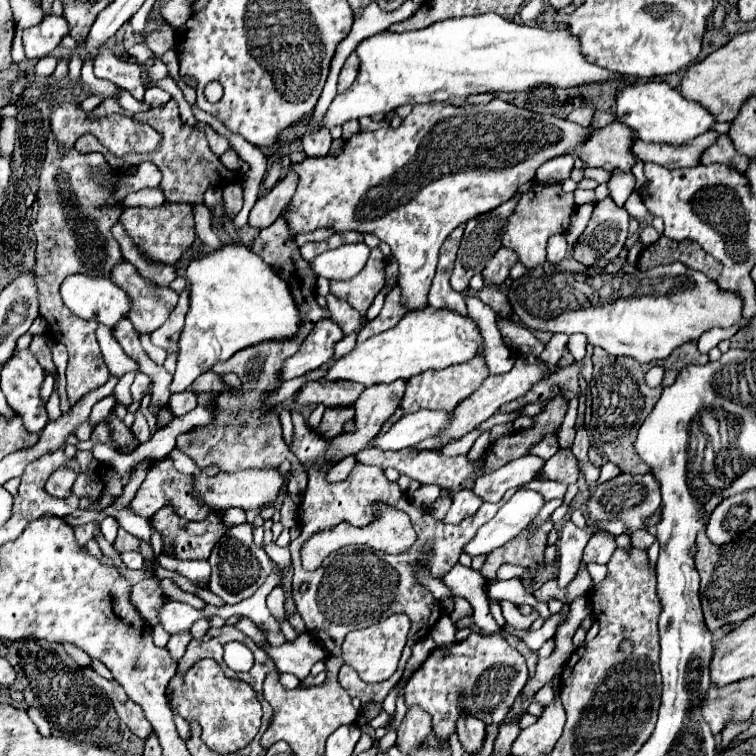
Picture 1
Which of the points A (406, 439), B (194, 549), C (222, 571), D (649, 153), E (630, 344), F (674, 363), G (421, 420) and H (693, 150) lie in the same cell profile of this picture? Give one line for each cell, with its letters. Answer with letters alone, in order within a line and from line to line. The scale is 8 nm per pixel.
A G
B
C
D H
E
F

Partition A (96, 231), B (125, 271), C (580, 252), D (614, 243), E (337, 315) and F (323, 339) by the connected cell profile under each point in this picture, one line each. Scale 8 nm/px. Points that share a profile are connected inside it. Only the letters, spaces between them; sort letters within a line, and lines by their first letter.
A
B
C D
E
F

